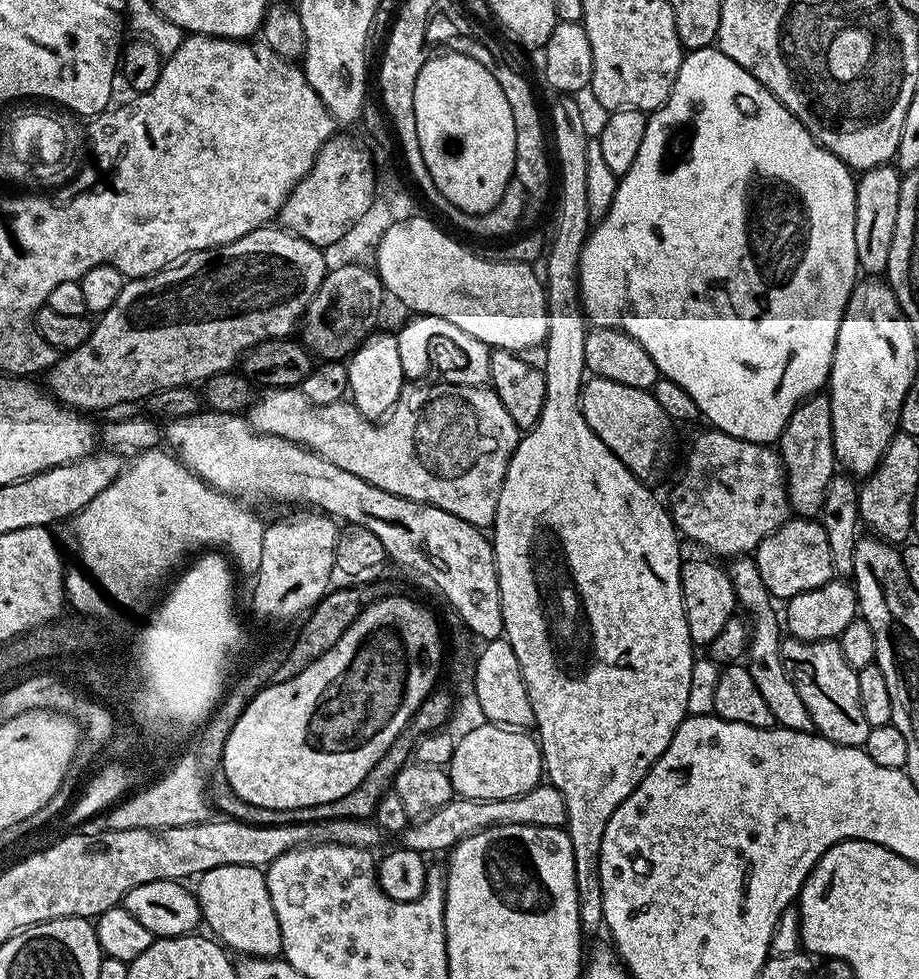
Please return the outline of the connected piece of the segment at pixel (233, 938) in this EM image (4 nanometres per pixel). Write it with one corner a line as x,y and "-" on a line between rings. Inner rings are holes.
218,866
204,872
198,878
194,891
200,902
200,915
207,931
225,949
244,956
281,955
284,943
274,914
274,902
270,900
267,875
261,869
250,866

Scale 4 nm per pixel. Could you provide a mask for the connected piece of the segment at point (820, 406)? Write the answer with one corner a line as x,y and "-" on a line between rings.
817,394
799,404
786,422
778,441
780,461
784,463
784,479
788,482
788,506
797,517
812,518
821,511
827,487
838,468
832,441
832,401

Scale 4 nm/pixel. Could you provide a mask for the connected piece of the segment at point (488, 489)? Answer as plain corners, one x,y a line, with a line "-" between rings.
459,382
428,383
405,383
404,389
400,391
400,400
387,417
379,422
368,420
347,399
337,404
312,404
299,386
261,391
261,396
259,393
248,405
246,417
255,432
302,444
326,458
326,462
334,462
334,466
350,474
358,474
362,482
378,486
378,490
410,498
419,504
432,504
470,522
475,528
487,529
496,517
498,494
522,432
491,387
476,387

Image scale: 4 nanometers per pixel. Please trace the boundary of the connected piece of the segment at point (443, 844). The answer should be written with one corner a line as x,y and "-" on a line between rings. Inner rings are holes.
541,782
534,790
530,790
521,796
514,798
502,798
501,800
462,800
454,798
442,810
434,810
434,814
417,819
409,823
402,833
403,847
431,854
431,852
444,852
456,847
460,840
464,840
470,834
481,832
483,828
489,828
495,824
529,824
530,826
546,826
547,828
564,828
566,824
566,811
564,798
551,782

